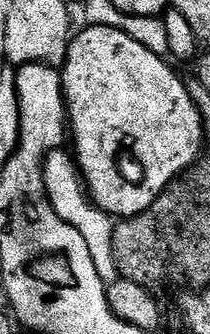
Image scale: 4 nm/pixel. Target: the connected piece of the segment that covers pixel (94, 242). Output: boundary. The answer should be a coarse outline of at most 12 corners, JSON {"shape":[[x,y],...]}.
{"shape":[[72,153],[45,159],[45,192],[87,248],[99,278],[120,278],[114,221],[87,193]]}

